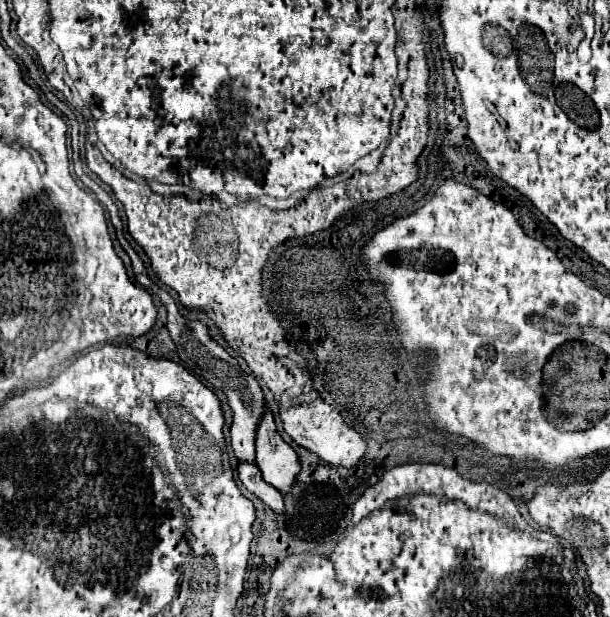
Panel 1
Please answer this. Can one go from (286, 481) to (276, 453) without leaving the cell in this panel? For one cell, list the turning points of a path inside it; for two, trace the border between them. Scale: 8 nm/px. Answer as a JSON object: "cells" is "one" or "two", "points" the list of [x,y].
{"cells":"one","points":[[288,466]]}

